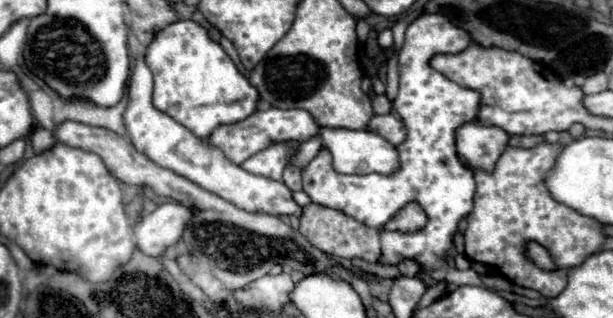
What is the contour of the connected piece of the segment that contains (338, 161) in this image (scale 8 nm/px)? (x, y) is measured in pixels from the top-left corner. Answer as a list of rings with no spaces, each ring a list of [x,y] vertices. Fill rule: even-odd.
[[[322,127],[316,137],[300,141],[300,149],[288,159],[288,163],[304,169],[324,149],[332,155],[332,165],[334,165],[334,171],[338,171],[338,173],[382,173],[382,175],[390,175],[398,169],[396,147],[392,143],[384,141],[384,137],[370,133],[370,131],[364,131],[364,129],[354,131],[354,129],[330,129],[330,127]]]

